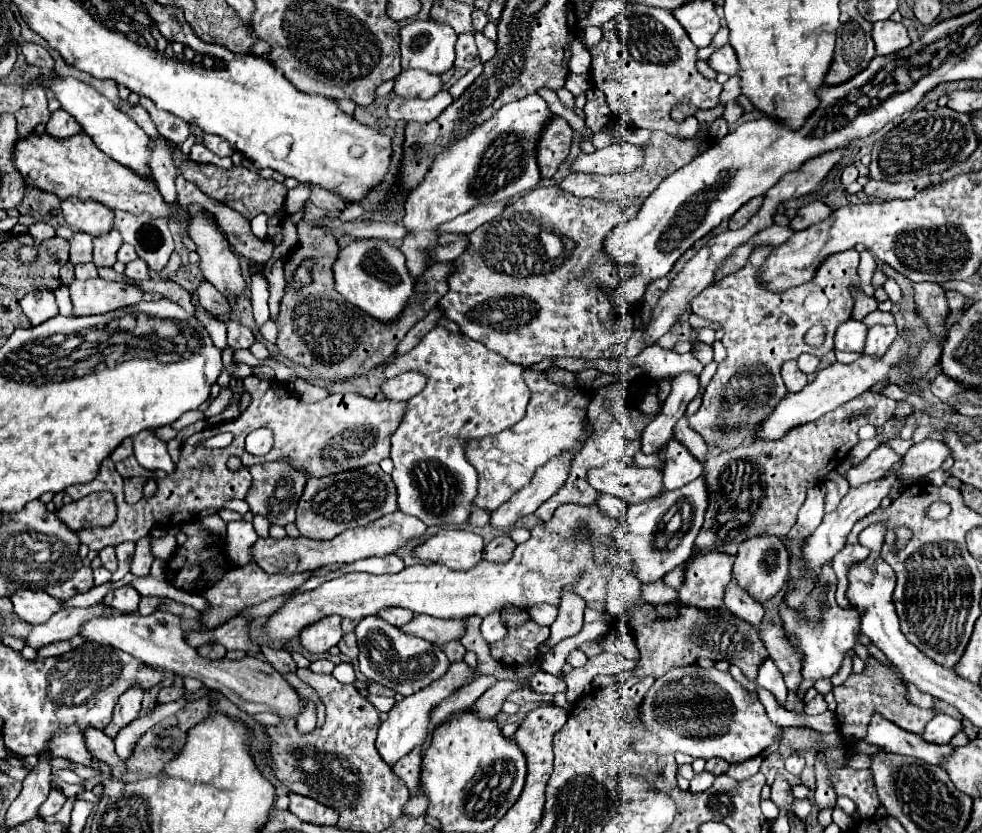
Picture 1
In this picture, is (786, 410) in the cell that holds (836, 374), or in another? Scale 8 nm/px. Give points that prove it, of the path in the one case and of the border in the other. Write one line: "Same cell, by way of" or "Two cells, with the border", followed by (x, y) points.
Same cell, by way of (800, 405)

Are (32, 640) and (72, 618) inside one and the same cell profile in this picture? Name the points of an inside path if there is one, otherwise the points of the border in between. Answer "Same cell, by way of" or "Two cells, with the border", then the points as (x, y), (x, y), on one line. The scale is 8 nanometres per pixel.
Same cell, by way of (52, 630)

